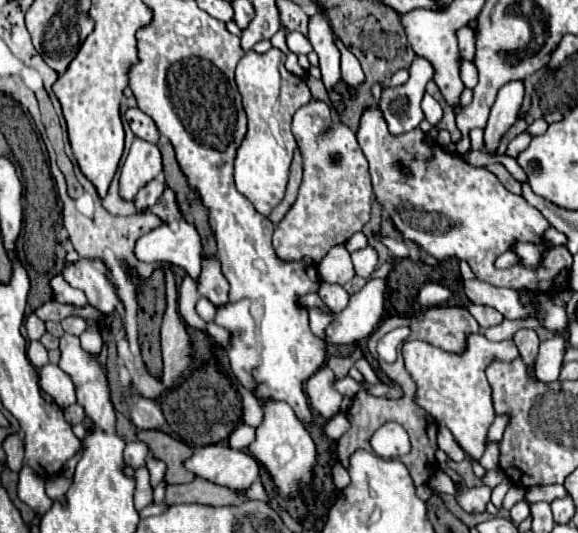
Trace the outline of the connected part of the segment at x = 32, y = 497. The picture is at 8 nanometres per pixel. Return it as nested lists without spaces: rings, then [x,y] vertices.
[[[23,467],[19,473],[19,499],[39,515],[45,515],[53,507],[53,501],[45,493],[45,481],[29,467]]]

